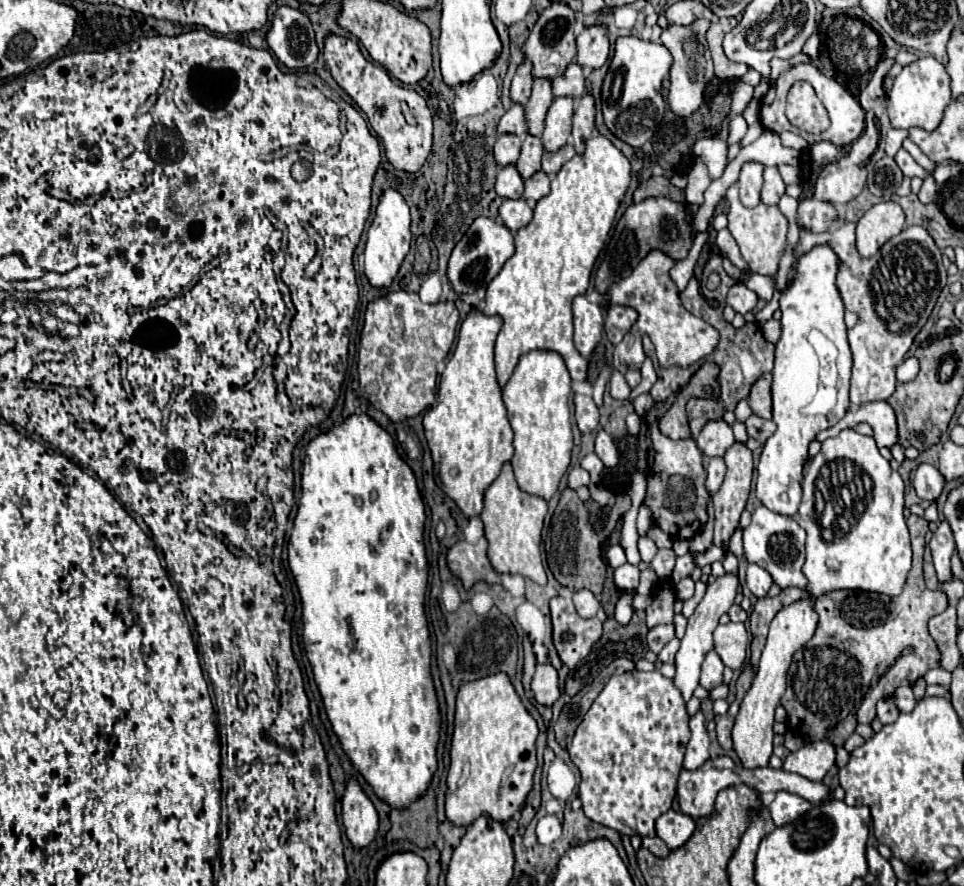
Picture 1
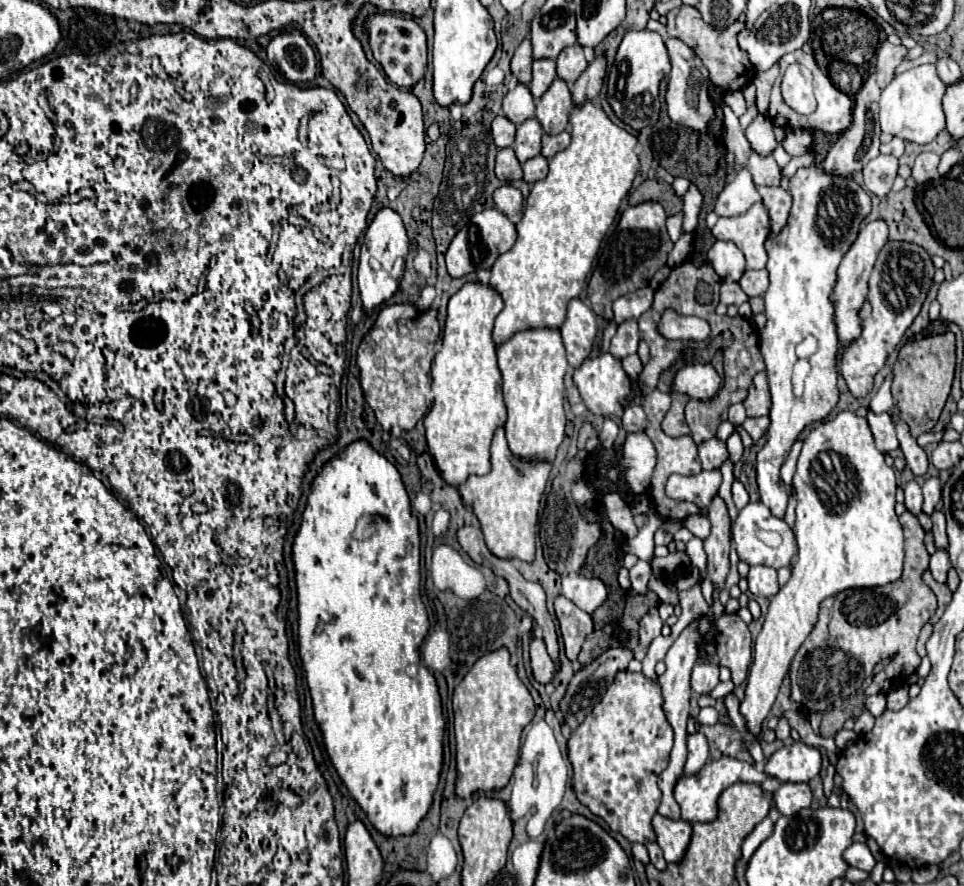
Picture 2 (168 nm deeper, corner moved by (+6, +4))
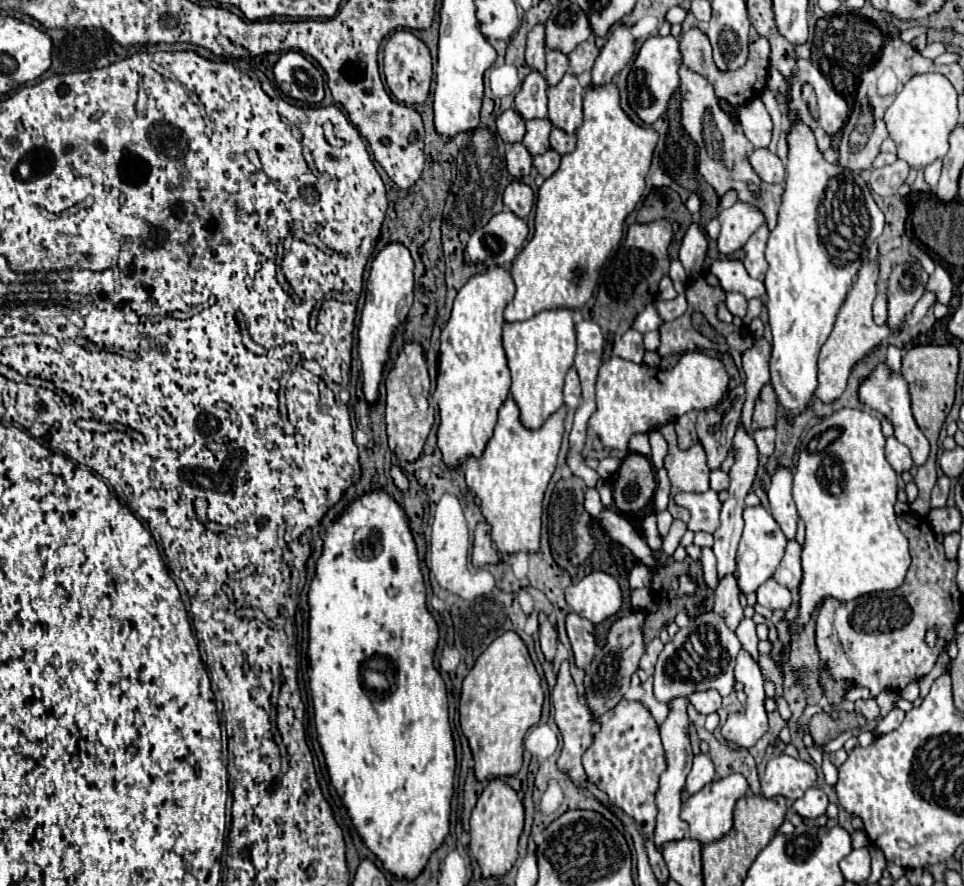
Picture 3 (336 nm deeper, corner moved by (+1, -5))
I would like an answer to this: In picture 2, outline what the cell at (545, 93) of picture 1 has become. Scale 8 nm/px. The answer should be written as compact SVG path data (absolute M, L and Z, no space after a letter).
M550 58L534 60L534 78L530 82L530 90L534 98L540 98L554 82L554 78L556 78L556 60L550 60Z

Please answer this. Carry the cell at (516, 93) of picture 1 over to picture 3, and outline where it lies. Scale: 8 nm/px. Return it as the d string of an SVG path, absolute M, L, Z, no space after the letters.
M535 25L533 31L527 35L527 53L525 63L533 71L545 71L545 33L543 25Z

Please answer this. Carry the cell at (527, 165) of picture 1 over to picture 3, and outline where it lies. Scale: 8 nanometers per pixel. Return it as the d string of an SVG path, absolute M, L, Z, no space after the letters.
M531 119L527 121L527 133L523 137L523 145L527 151L535 157L545 151L549 151L549 131L551 131L549 119Z

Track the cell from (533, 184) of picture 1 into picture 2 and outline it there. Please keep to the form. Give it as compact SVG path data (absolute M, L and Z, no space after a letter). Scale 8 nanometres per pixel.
M542 154L534 156L534 158L528 158L524 164L524 180L528 184L534 184L538 180L544 180L546 174L548 174L548 158L544 158Z

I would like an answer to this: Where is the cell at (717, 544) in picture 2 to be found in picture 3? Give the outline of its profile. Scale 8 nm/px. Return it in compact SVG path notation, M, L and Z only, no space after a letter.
M725 575L725 579L719 579L715 587L715 605L713 611L723 615L727 627L735 631L739 621L743 619L743 607L739 603L739 587L733 575Z

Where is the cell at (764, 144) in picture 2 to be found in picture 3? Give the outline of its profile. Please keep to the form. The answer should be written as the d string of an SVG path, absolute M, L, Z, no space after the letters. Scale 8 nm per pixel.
M759 97L747 101L741 107L739 123L745 131L745 137L753 143L753 147L767 147L769 145L773 123L771 123L771 117Z

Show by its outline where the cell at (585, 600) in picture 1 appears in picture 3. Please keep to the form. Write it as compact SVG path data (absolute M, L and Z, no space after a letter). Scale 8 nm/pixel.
M595 571L579 583L569 585L565 589L565 599L573 613L597 625L621 607L621 589L611 575Z

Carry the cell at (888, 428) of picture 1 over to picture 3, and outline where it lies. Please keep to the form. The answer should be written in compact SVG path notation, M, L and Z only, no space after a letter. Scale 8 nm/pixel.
M887 437L885 457L887 457L889 465L891 465L897 473L901 473L901 471L909 471L911 465L913 465L909 449L907 449L903 443L899 443L895 437Z

